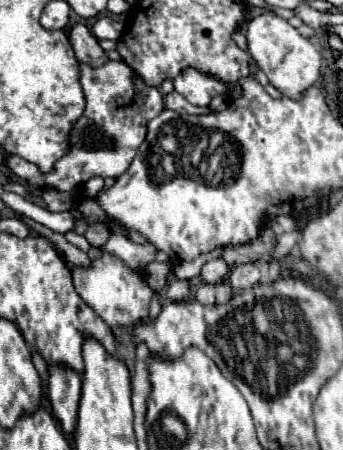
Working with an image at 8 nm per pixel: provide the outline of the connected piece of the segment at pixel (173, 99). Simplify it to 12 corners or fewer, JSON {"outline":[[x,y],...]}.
{"outline":[[179,92],[165,94],[165,106],[179,114],[207,114],[189,104]]}

